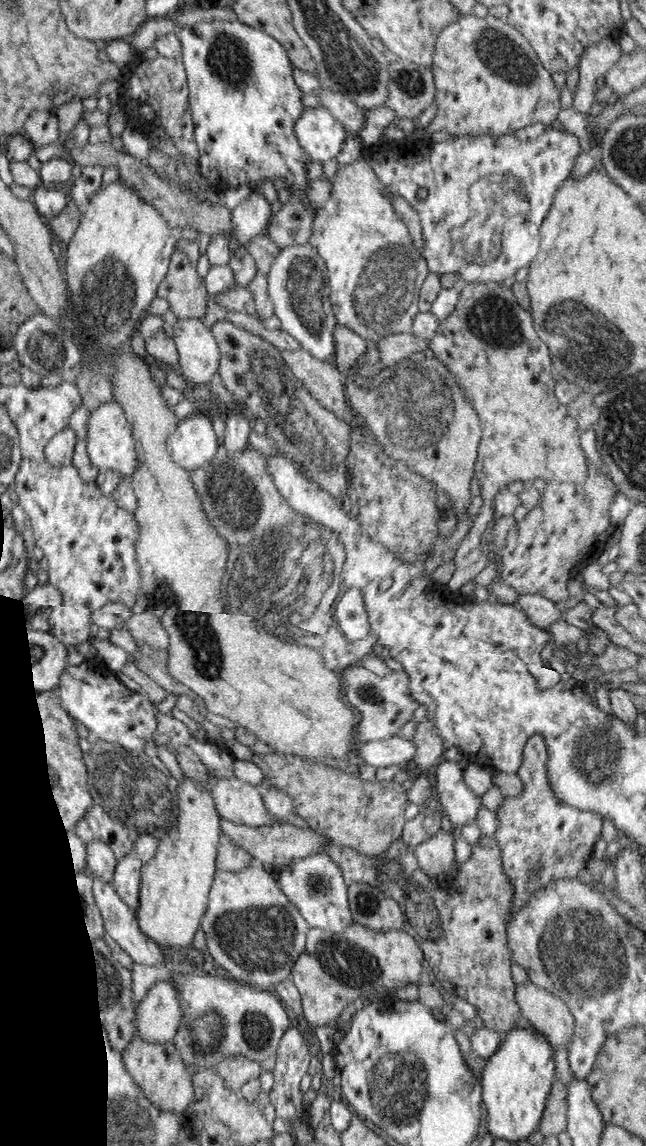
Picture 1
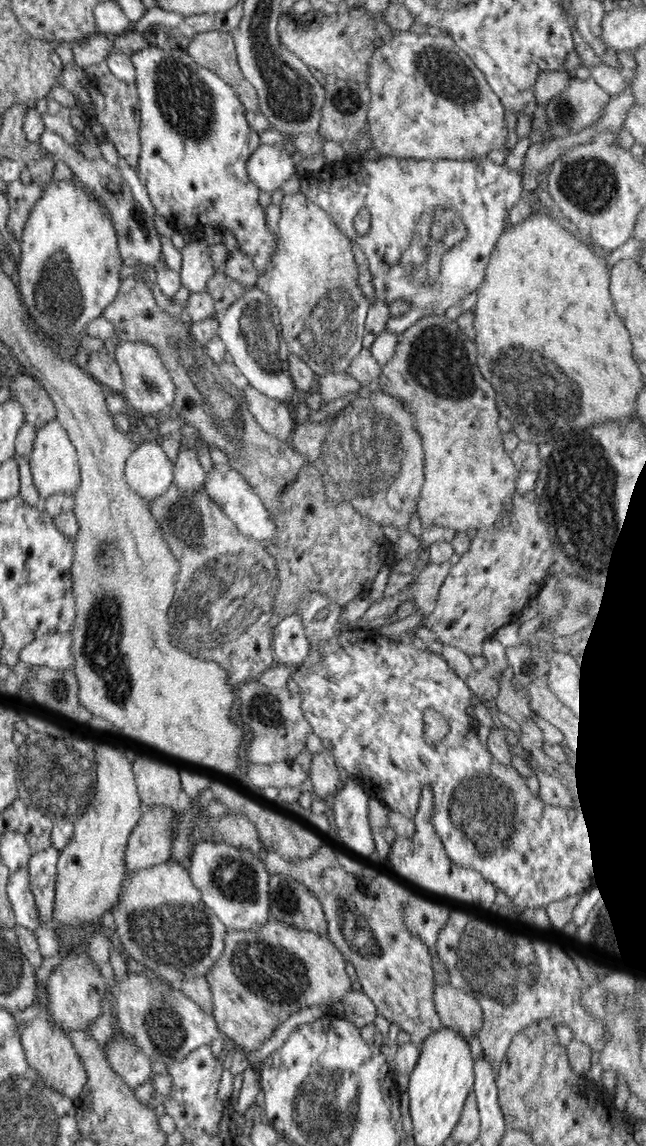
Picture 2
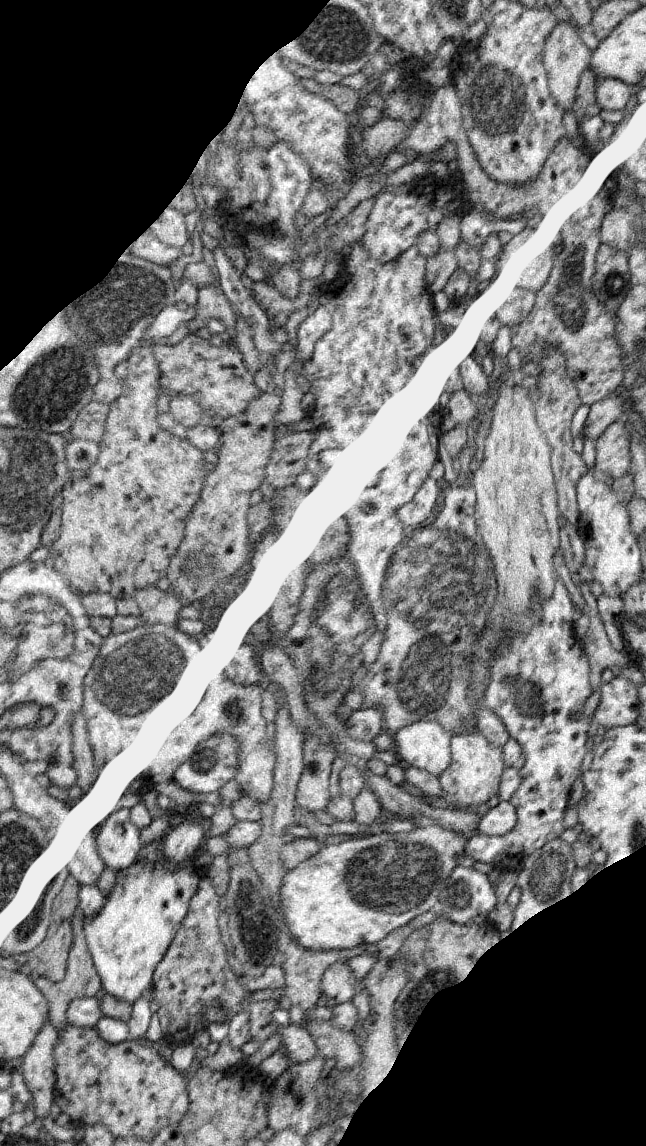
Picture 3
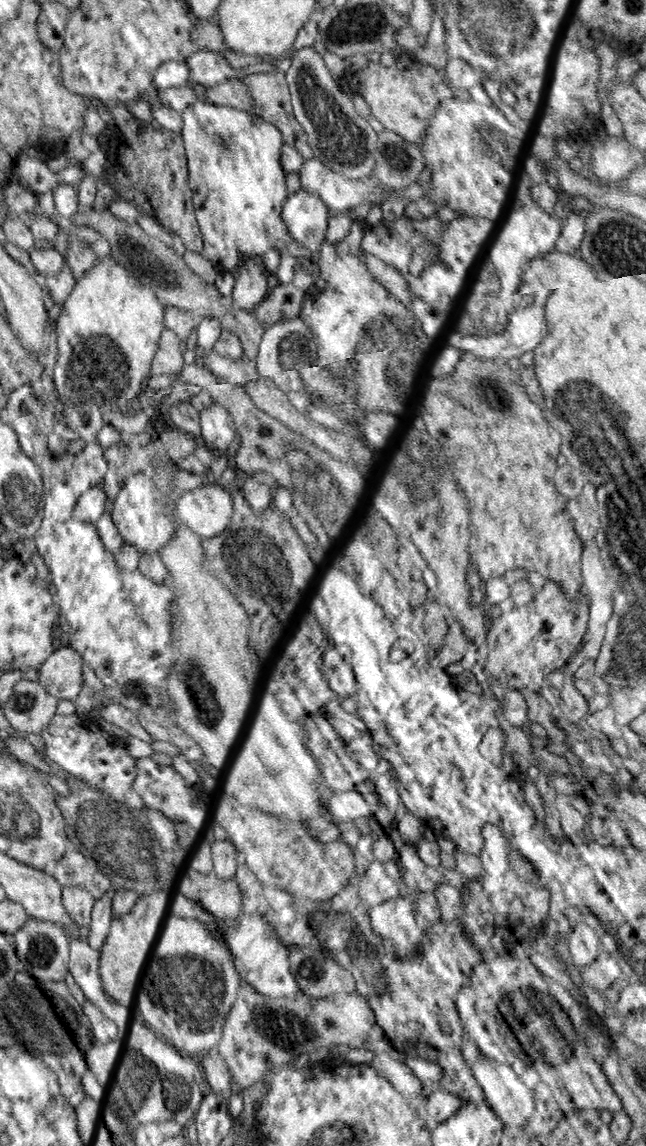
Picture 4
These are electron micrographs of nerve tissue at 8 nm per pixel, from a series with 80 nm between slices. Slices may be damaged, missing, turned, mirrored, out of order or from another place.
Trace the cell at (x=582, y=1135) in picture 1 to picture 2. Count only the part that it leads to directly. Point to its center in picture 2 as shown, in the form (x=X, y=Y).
(x=492, y=1124)

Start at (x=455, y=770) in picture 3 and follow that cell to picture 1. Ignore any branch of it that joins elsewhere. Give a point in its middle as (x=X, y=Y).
(x=110, y=442)

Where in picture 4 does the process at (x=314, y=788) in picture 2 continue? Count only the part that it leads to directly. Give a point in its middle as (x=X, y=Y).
(x=388, y=791)

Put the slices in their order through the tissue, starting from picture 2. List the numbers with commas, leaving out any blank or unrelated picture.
2, 1, 4, 3

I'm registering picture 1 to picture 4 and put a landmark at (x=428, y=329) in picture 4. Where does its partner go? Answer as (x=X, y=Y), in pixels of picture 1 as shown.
(x=426, y=249)

